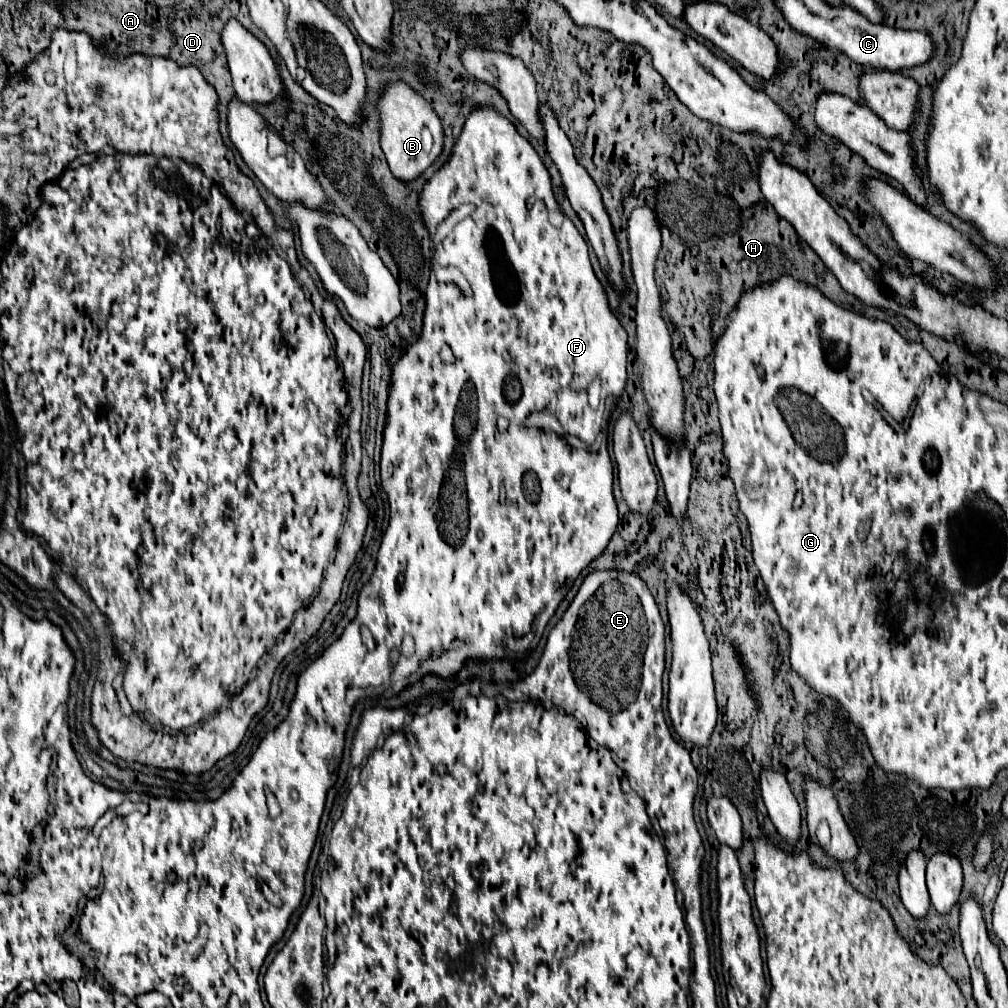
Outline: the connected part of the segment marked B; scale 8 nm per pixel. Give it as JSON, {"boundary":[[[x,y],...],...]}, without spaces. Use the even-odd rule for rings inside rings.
{"boundary":[[[405,83],[387,85],[379,101],[381,147],[395,179],[415,181],[443,151],[443,127],[431,105]]]}

